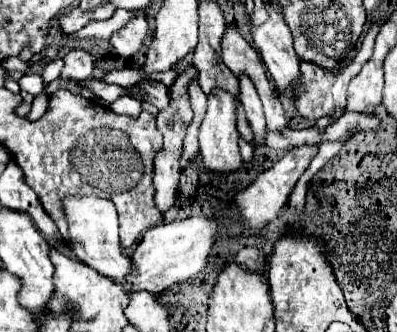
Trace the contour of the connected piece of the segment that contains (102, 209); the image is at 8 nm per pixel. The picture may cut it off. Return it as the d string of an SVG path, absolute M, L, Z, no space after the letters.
M65 196L63 210L69 224L67 244L81 262L85 262L101 274L107 274L109 278L121 280L125 274L129 274L129 258L121 254L117 210L111 200L103 200L99 196Z

